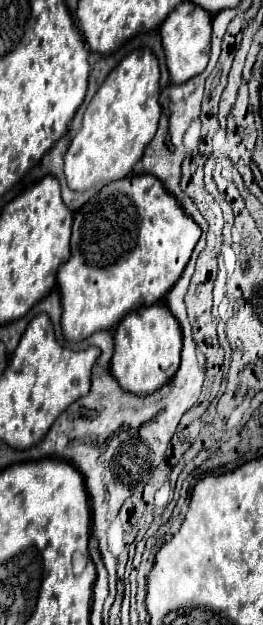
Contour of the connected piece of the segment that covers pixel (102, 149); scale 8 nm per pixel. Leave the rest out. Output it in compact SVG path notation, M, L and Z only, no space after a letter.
M151 49L131 51L101 83L85 109L83 125L65 155L65 179L69 189L87 191L97 183L111 183L131 173L153 139L161 115L159 107L159 63Z

